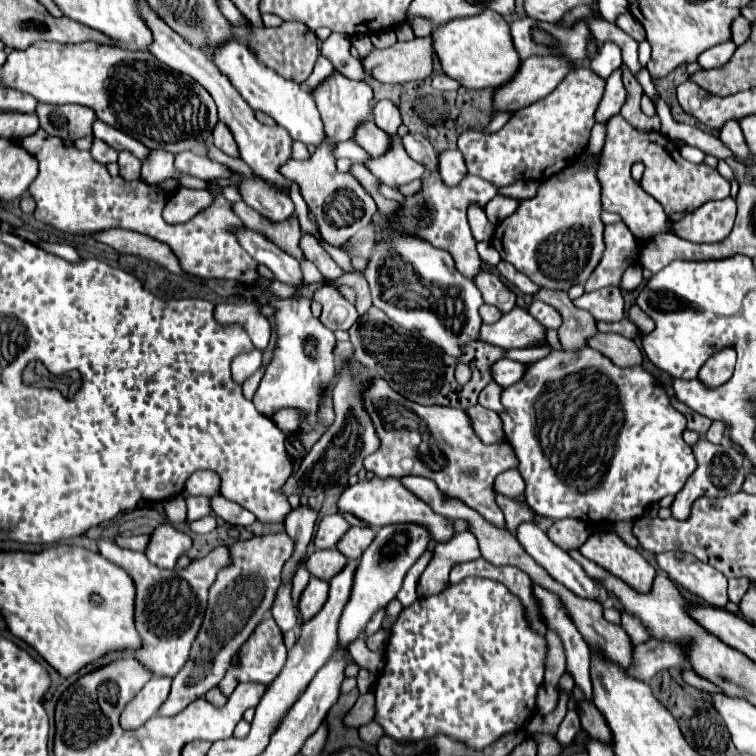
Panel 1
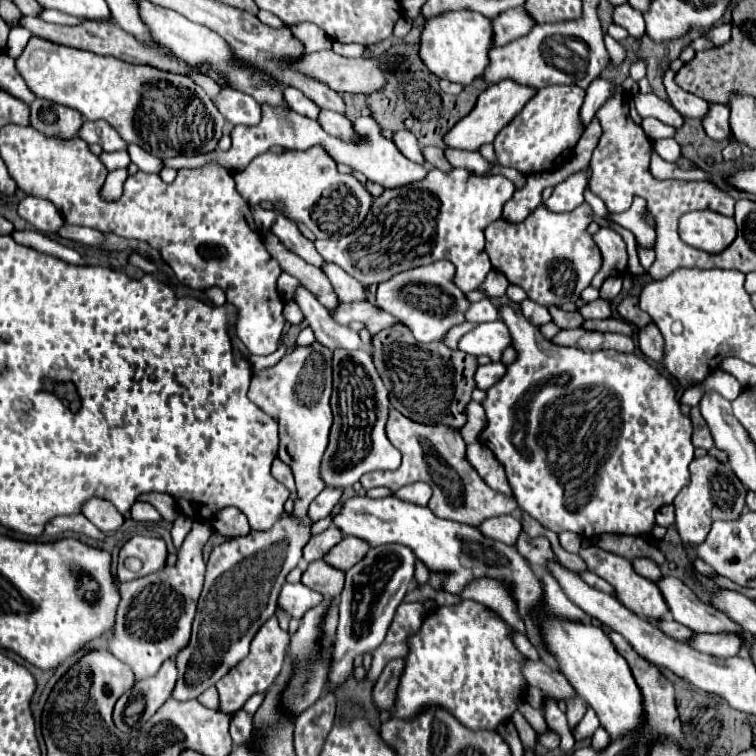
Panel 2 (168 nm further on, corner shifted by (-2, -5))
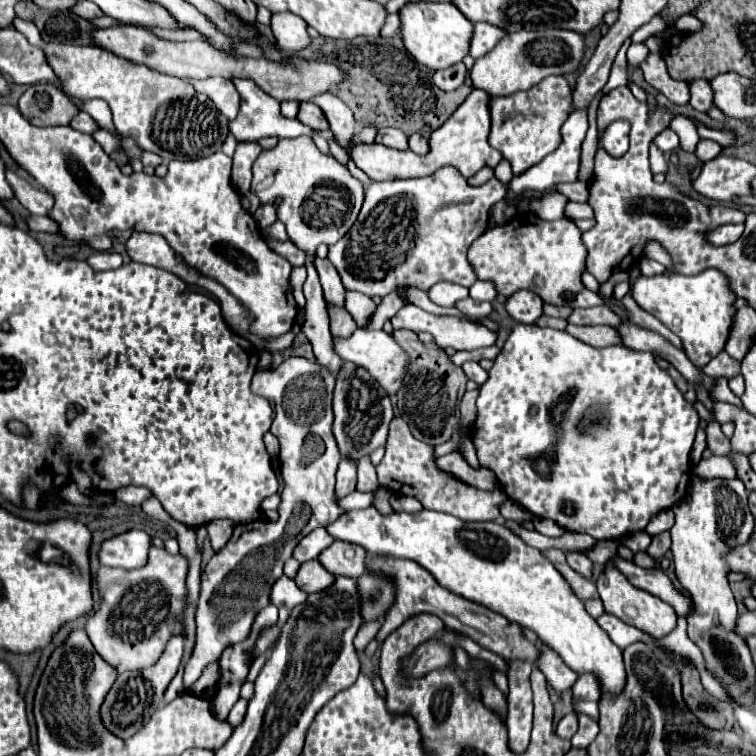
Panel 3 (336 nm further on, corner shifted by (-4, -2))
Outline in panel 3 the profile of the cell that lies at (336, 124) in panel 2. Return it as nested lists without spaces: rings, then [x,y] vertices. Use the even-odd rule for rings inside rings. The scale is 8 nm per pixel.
[[[307,100],[307,102],[299,102],[297,120],[303,122],[305,126],[311,126],[313,130],[329,130],[327,120],[323,118],[321,108],[319,108],[317,104],[313,104],[311,100]]]

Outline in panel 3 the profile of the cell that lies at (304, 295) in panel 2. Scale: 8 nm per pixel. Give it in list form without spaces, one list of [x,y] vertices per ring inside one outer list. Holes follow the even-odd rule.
[[[355,330],[351,338],[343,342],[335,340],[335,352],[343,358],[353,362],[359,368],[369,370],[369,374],[379,382],[379,386],[387,392],[387,396],[395,396],[403,388],[403,380],[409,372],[409,356],[407,352],[383,330]]]

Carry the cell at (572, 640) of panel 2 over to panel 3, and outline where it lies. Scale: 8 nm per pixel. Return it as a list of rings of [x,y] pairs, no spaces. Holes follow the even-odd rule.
[[[369,506],[365,510],[353,510],[343,514],[343,518],[335,520],[331,526],[327,526],[327,532],[335,540],[351,542],[361,548],[365,548],[367,554],[391,554],[397,558],[407,558],[417,564],[421,564],[425,570],[433,574],[433,578],[445,586],[447,590],[471,600],[479,602],[505,618],[511,618],[513,622],[519,622],[523,628],[533,630],[541,642],[549,644],[559,656],[575,670],[577,674],[595,672],[601,690],[619,694],[623,690],[625,682],[625,666],[621,650],[611,642],[611,638],[597,626],[597,622],[587,614],[583,602],[575,596],[567,580],[555,570],[555,566],[545,558],[545,554],[537,548],[527,546],[511,528],[507,528],[501,522],[463,522],[451,514],[433,512],[433,510],[421,510],[419,514],[403,514],[393,512],[389,516],[383,516],[377,512],[375,506]]]

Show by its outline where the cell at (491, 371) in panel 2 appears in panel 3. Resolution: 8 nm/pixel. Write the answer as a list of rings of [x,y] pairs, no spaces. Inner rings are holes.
[[[465,362],[461,368],[463,368],[465,376],[471,378],[471,380],[475,380],[479,386],[485,384],[485,380],[487,380],[487,372],[485,372],[477,362]]]

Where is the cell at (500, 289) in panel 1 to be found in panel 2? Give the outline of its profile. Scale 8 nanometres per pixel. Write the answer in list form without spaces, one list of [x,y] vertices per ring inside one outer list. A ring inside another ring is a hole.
[[[499,303],[499,315],[501,321],[509,327],[513,337],[513,347],[517,349],[519,357],[515,363],[507,365],[505,377],[487,389],[487,399],[483,401],[487,425],[481,433],[481,443],[487,445],[493,455],[503,465],[509,483],[513,485],[513,495],[519,503],[519,509],[537,519],[547,531],[553,531],[557,535],[571,531],[581,535],[583,539],[591,539],[601,533],[615,533],[615,535],[643,535],[649,533],[655,525],[655,513],[659,507],[673,503],[673,499],[679,495],[679,491],[689,485],[691,471],[689,463],[693,461],[693,443],[691,443],[691,421],[687,415],[681,413],[679,401],[675,397],[675,389],[667,377],[663,377],[655,367],[645,363],[641,357],[633,353],[617,353],[617,351],[581,351],[575,347],[557,347],[551,345],[547,339],[539,335],[539,329],[531,325],[521,311],[515,311],[511,305]]]

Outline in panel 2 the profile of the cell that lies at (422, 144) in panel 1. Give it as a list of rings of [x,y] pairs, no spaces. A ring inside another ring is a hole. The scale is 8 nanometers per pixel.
[[[397,131],[393,135],[393,143],[399,147],[399,151],[407,159],[411,159],[411,161],[415,161],[419,165],[425,165],[423,149],[421,149],[421,145],[419,145],[419,141],[417,141],[417,137],[413,133],[409,133],[409,131]]]

